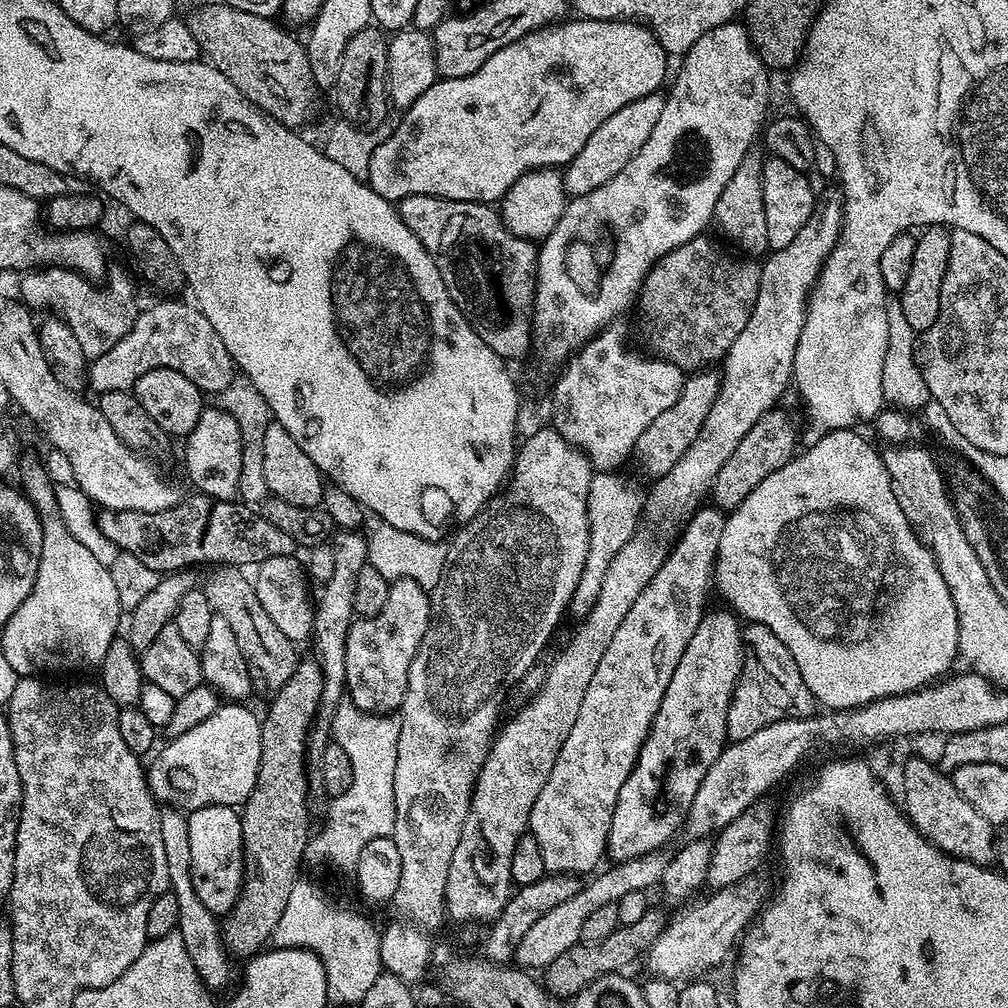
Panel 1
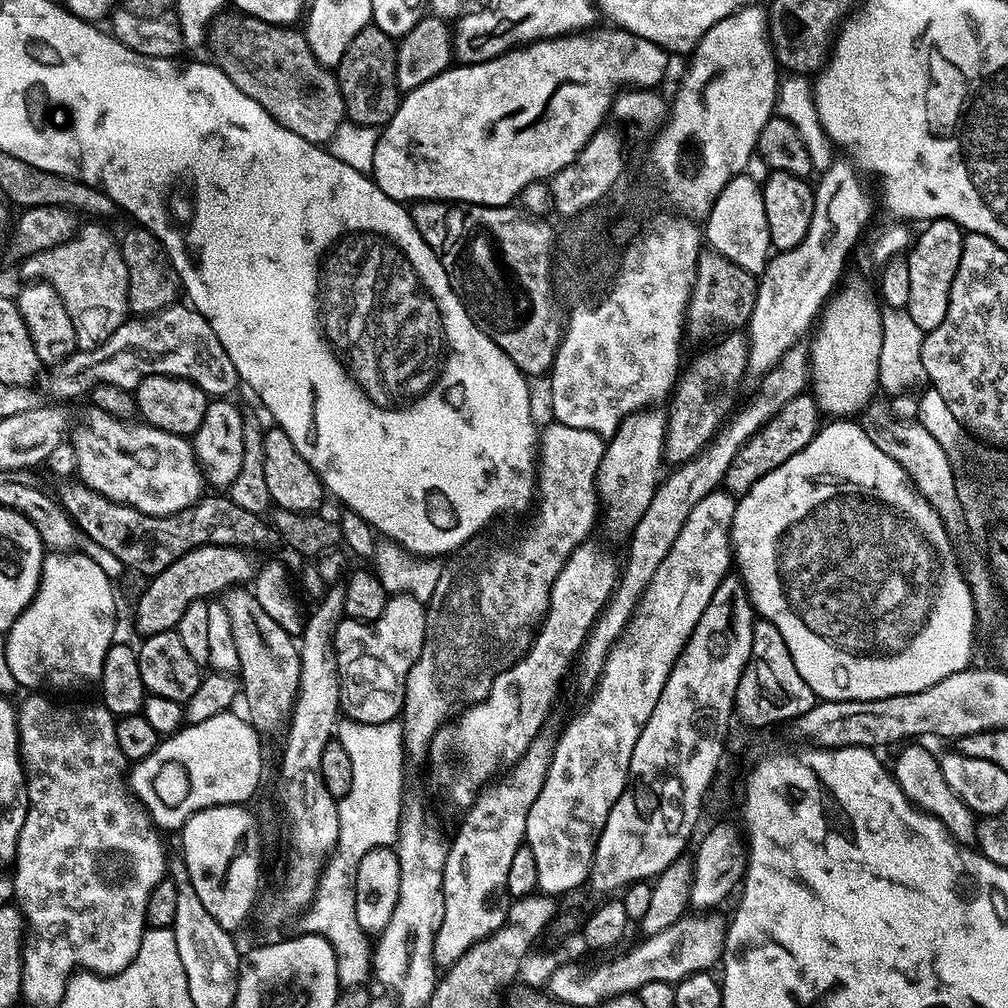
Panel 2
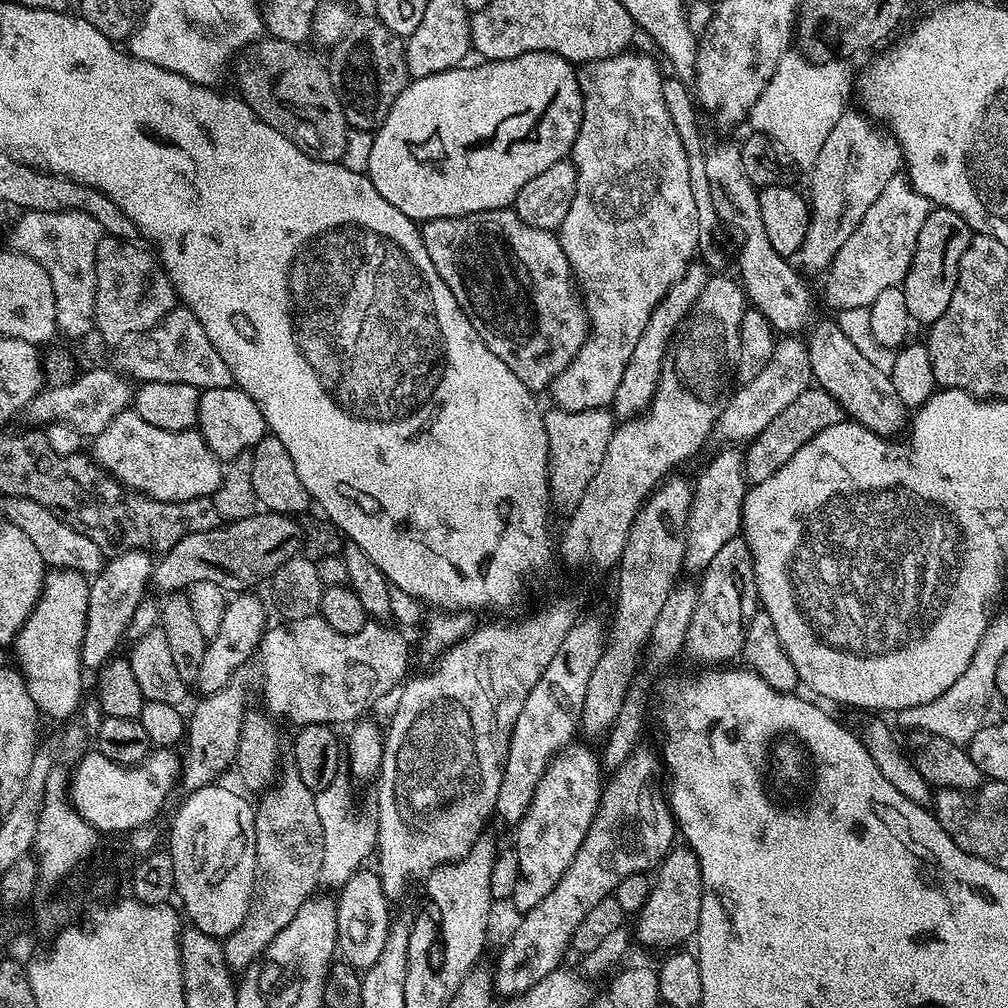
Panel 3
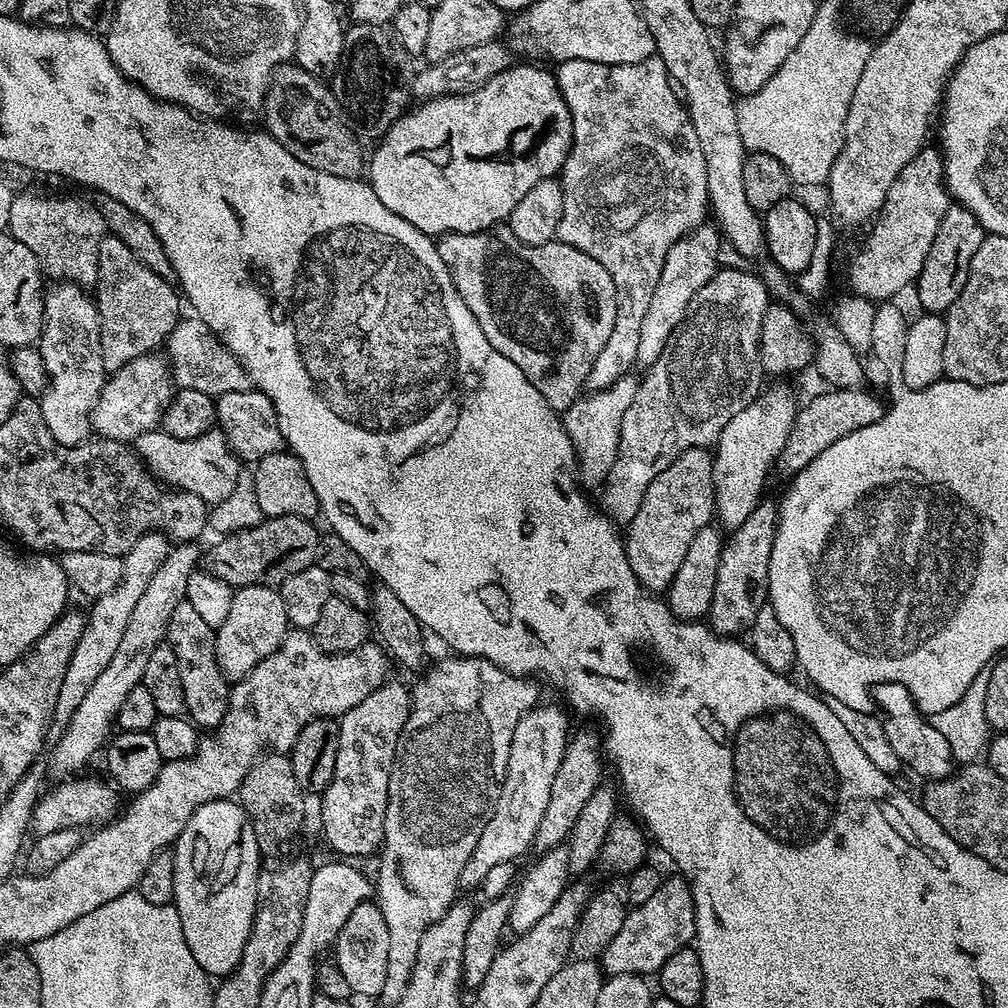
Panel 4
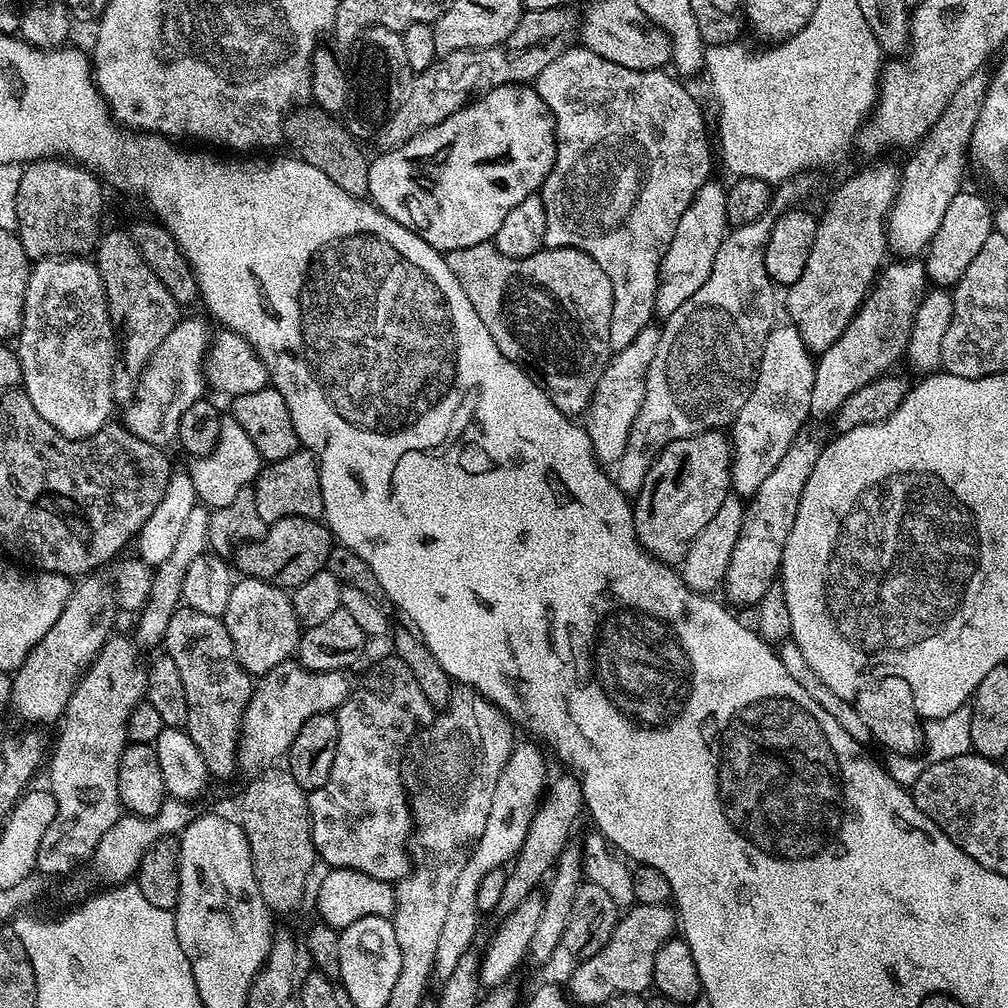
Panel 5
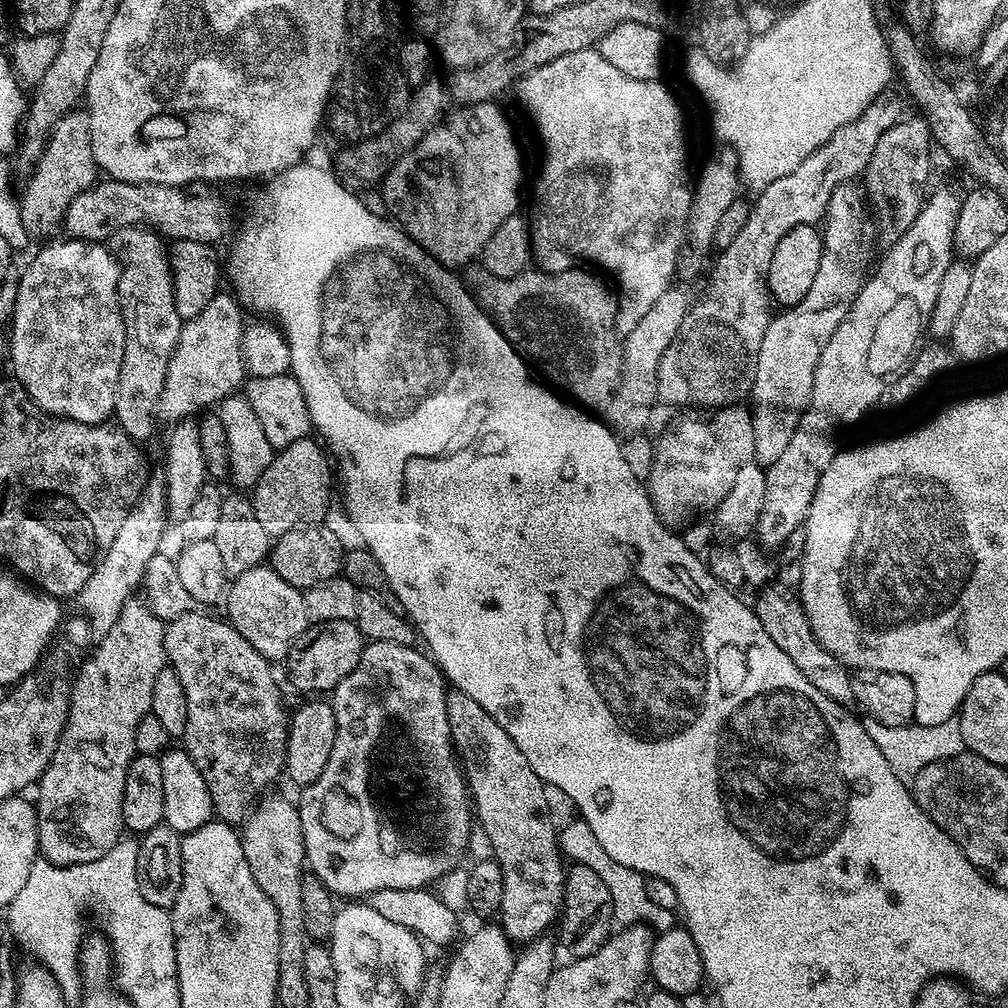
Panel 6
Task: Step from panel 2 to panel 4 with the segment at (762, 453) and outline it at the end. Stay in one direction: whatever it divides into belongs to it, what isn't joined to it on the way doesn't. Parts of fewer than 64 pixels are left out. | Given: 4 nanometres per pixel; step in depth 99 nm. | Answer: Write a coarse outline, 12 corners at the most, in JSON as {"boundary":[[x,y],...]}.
{"boundary":[[867,387],[799,405],[774,468],[797,476],[826,446],[874,426],[886,404]]}

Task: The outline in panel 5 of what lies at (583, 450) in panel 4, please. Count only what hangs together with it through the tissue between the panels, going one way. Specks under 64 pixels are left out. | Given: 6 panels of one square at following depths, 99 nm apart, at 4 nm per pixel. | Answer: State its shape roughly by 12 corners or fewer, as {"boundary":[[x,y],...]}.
{"boundary":[[660,328],[609,360],[582,423],[596,459],[626,450]]}

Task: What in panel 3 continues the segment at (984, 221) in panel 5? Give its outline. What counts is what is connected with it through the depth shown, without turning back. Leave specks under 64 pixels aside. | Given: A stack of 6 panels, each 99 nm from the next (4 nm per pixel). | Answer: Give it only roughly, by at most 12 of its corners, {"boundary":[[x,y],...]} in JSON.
{"boundary":[[933,207],[902,285],[917,325],[954,298],[971,226]]}

